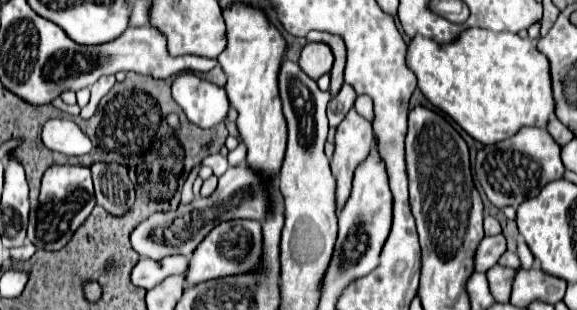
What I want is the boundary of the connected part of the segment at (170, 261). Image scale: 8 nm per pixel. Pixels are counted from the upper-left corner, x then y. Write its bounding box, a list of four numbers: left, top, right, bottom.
[132,256,190,290]

